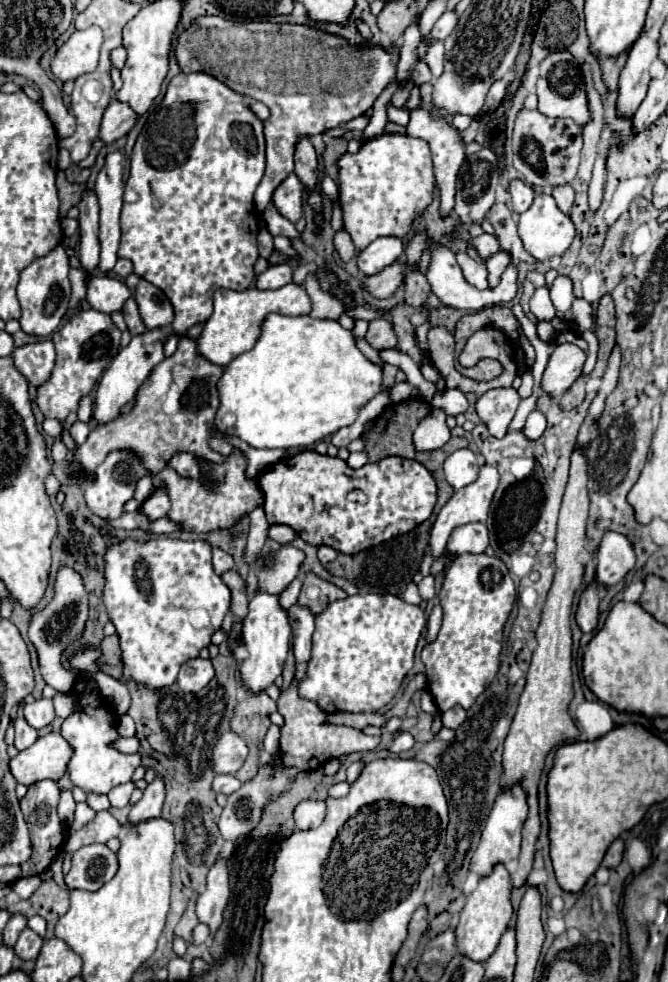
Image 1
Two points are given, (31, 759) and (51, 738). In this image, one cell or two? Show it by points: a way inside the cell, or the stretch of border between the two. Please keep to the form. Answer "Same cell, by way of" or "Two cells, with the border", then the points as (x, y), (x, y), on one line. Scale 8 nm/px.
Same cell, by way of (43, 751)

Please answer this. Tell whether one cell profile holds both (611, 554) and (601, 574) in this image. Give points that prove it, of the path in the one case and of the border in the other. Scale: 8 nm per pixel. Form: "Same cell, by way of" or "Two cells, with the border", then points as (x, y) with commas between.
Same cell, by way of (600, 571)

